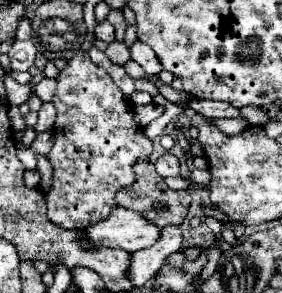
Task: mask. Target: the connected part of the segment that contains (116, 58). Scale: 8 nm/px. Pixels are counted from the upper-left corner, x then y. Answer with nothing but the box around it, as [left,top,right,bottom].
[106,41,130,65]

